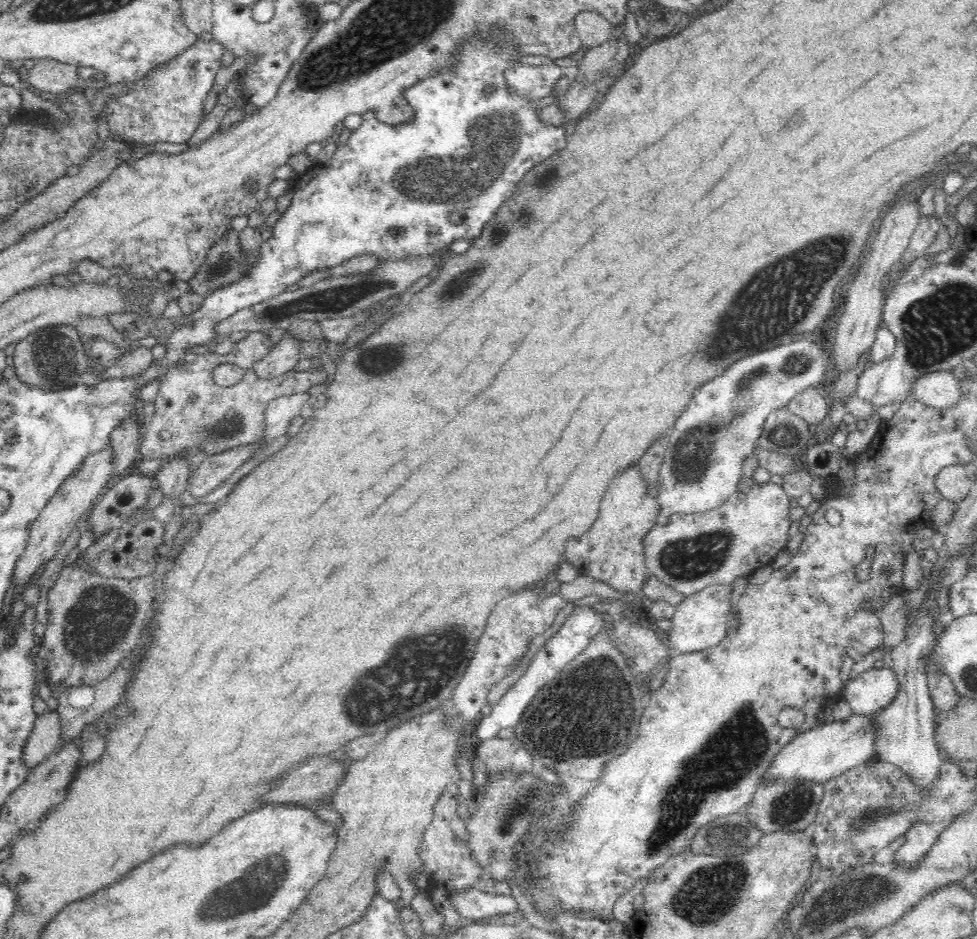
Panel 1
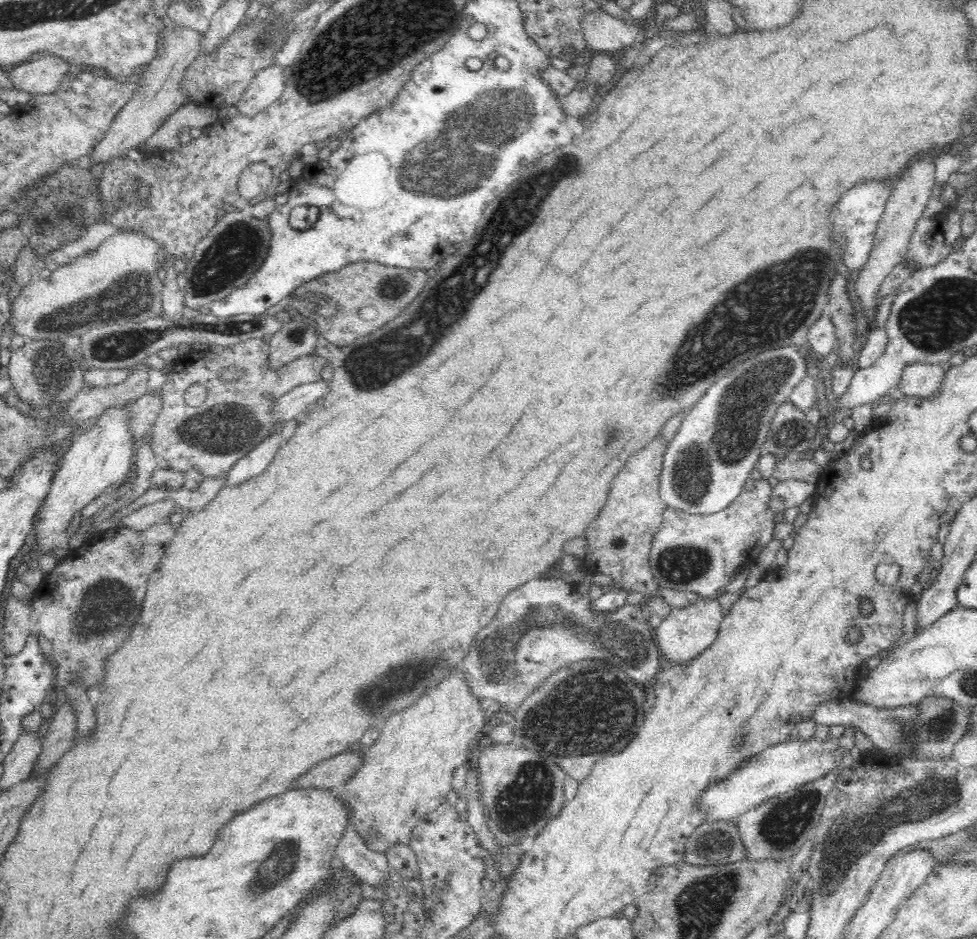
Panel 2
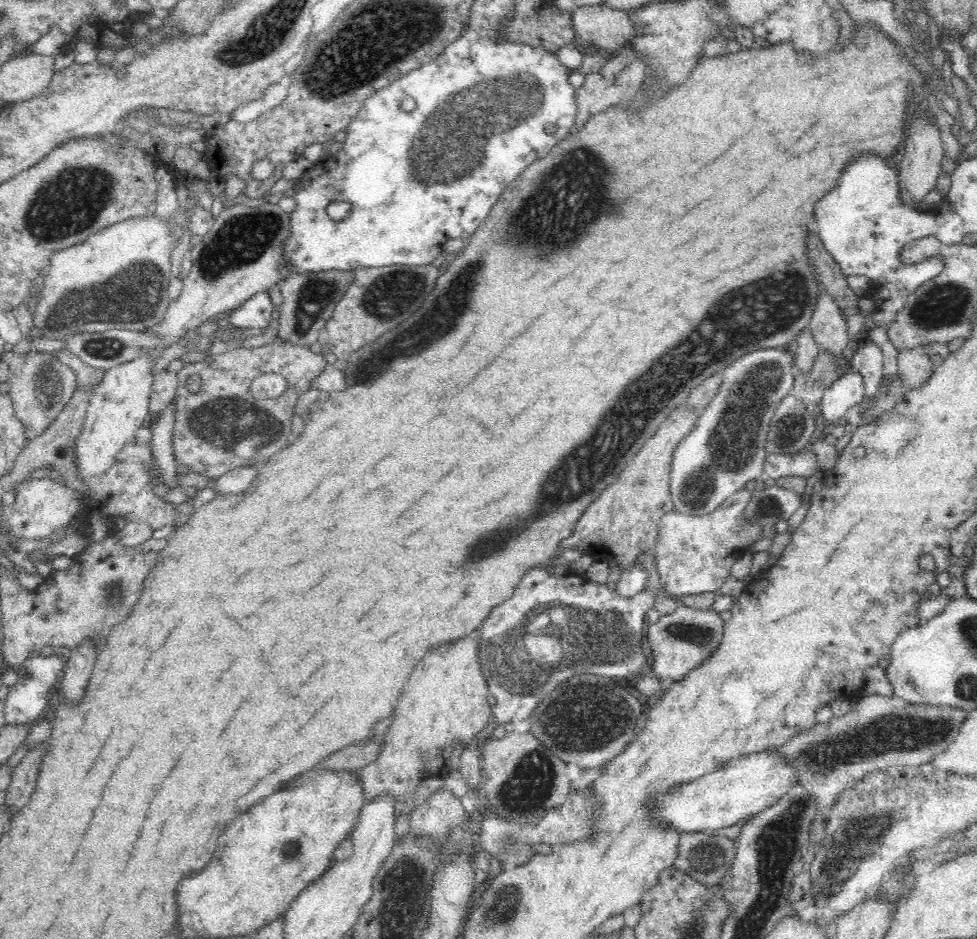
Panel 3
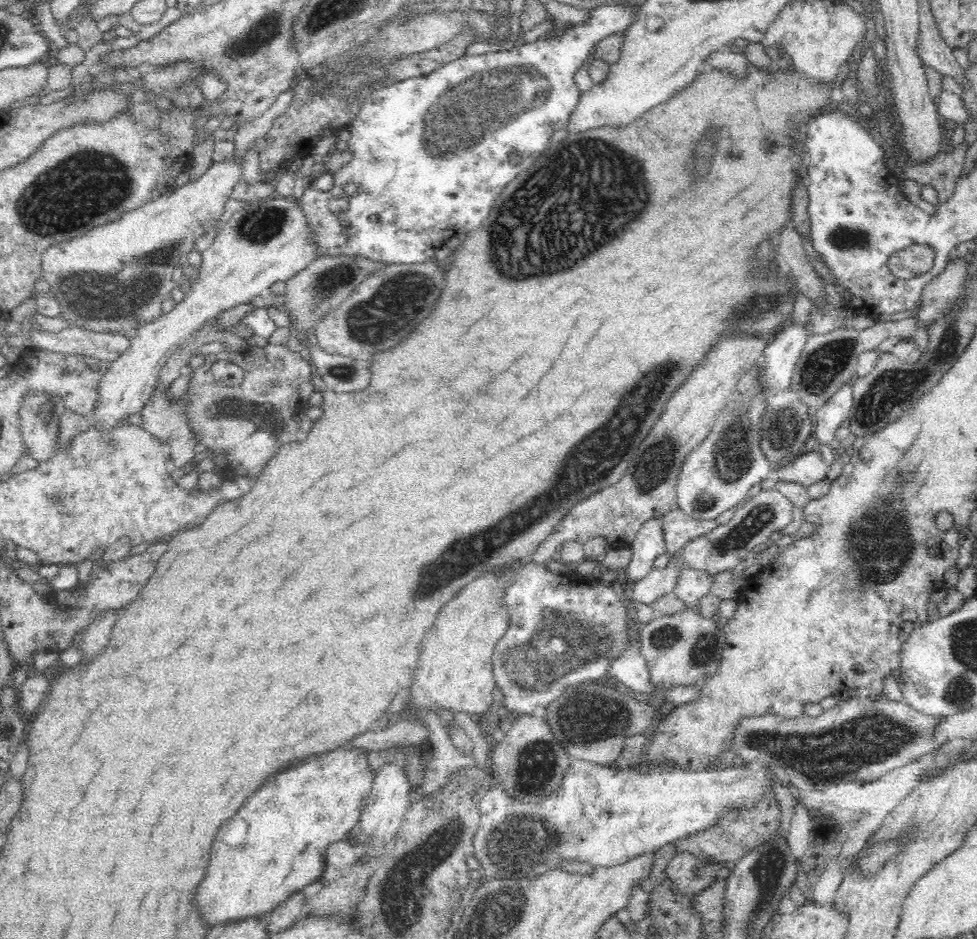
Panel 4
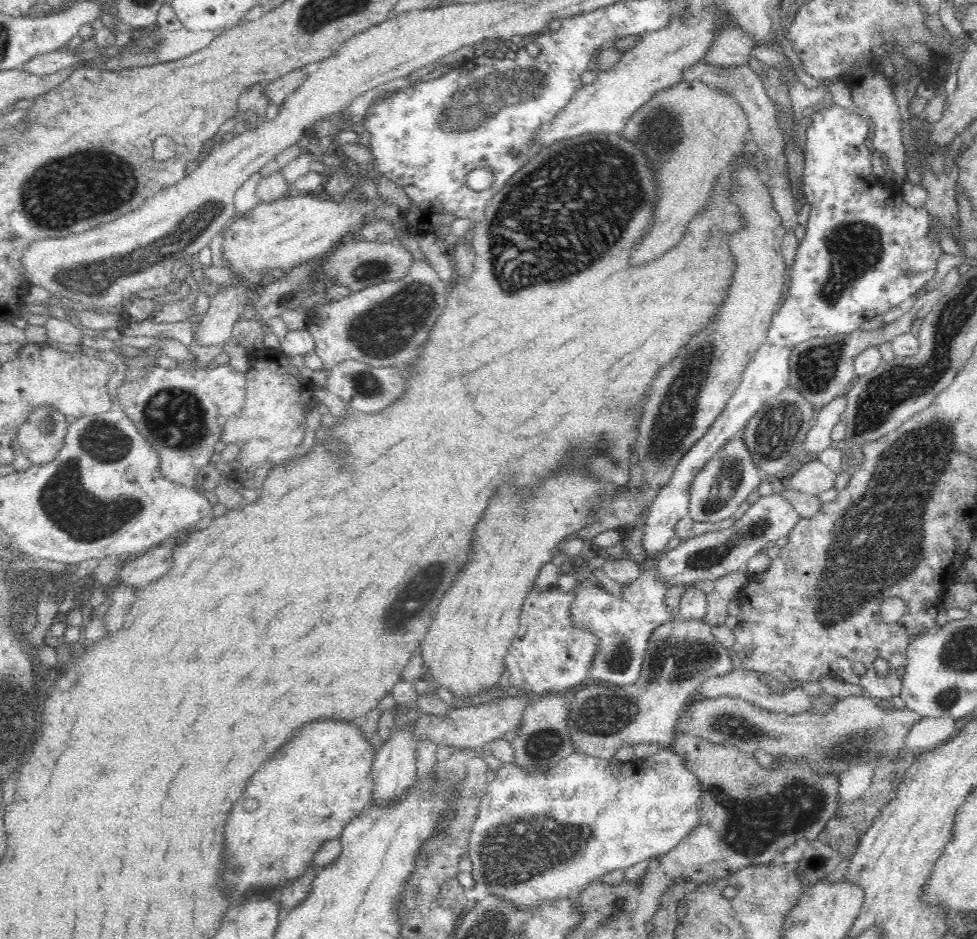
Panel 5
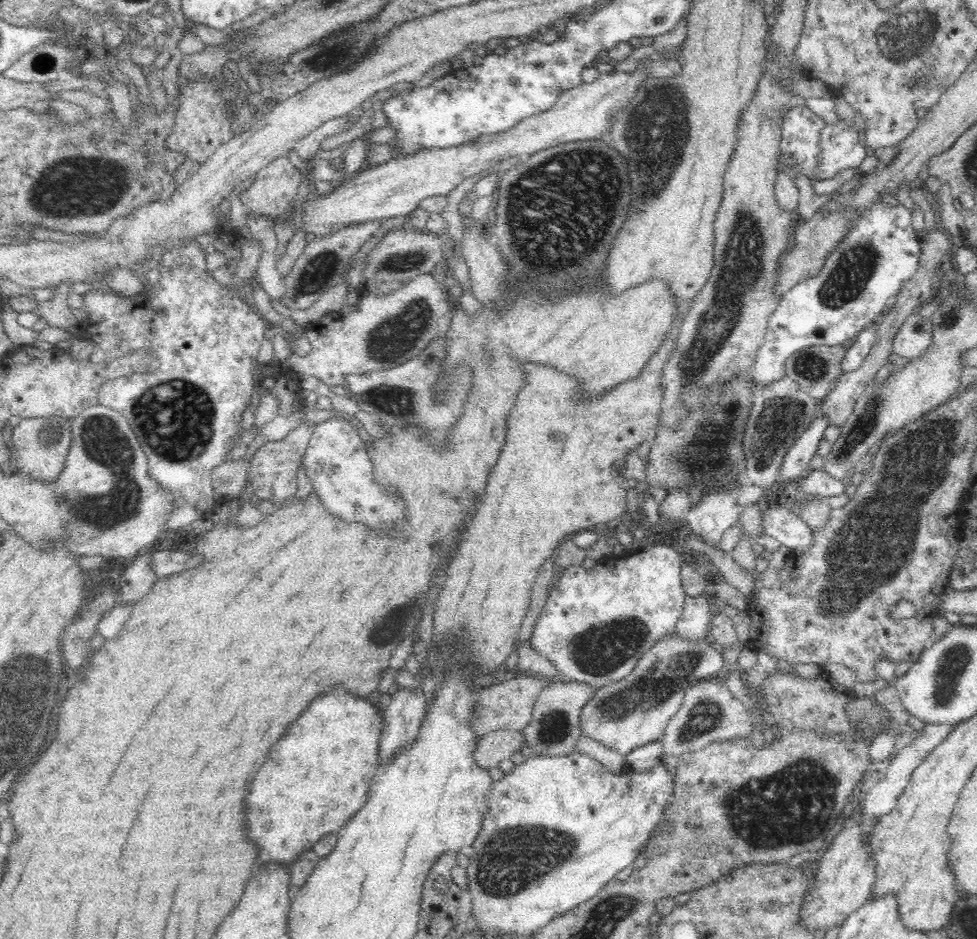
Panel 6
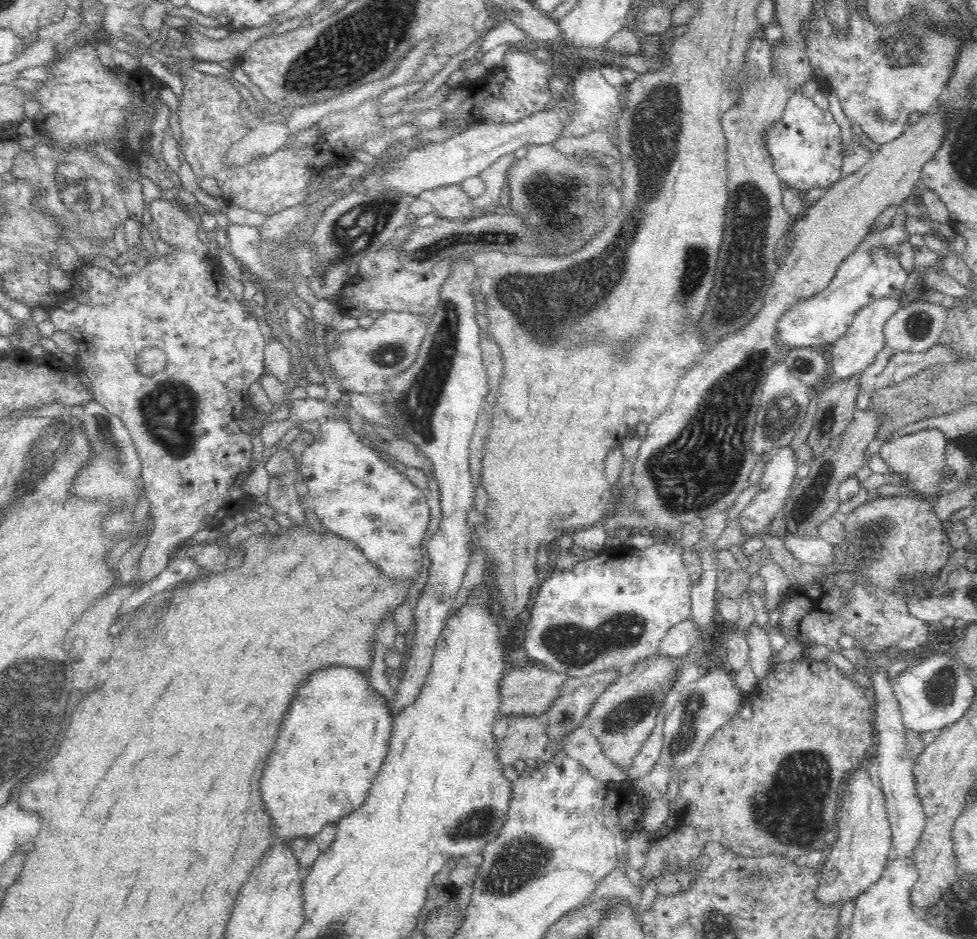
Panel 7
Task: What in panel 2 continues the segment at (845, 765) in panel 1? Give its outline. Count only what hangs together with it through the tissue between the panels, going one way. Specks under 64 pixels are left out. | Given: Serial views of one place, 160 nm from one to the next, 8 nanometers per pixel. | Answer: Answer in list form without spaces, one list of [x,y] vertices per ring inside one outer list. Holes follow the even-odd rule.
[[[836,733],[829,735],[826,741],[818,741],[815,737],[788,740],[754,753],[751,759],[744,759],[738,770],[733,770],[728,778],[716,782],[704,794],[699,796],[699,810],[708,821],[736,820],[752,808],[758,808],[764,801],[788,792],[807,782],[818,780],[830,770],[838,766],[841,753],[838,749]]]

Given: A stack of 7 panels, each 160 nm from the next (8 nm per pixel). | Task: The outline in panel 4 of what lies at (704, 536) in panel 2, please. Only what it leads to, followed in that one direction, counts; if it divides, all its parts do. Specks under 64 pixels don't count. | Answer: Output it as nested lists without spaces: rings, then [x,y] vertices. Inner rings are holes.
[[[680,509],[666,513],[662,516],[662,527],[668,558],[675,555],[687,542],[713,531],[718,525],[716,519],[698,520],[686,516]],[[684,566],[680,570],[680,580],[676,582],[674,593],[685,602],[688,609],[695,610],[700,604],[700,598],[710,593],[713,576],[705,570],[696,570]]]

